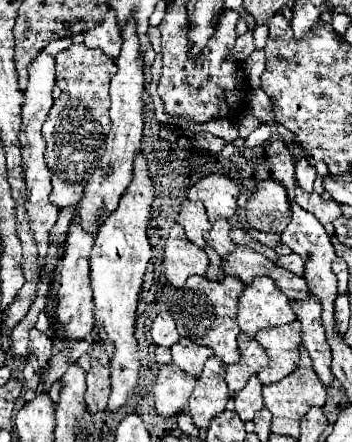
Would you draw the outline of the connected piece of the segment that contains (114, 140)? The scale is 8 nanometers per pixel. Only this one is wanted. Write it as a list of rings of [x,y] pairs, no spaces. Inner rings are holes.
[[[129,17],[129,21],[123,25],[121,29],[121,39],[123,39],[123,47],[121,53],[117,57],[117,73],[111,79],[111,133],[107,135],[107,145],[105,145],[105,153],[99,159],[99,165],[95,167],[95,171],[91,173],[87,185],[85,185],[85,193],[83,199],[79,201],[77,209],[81,213],[81,219],[85,221],[85,229],[89,231],[97,231],[99,227],[99,209],[101,209],[101,201],[107,207],[107,215],[111,211],[117,209],[117,203],[121,199],[121,195],[125,193],[125,189],[129,187],[131,179],[133,179],[133,163],[139,155],[141,149],[141,133],[143,133],[143,85],[145,85],[145,75],[143,75],[143,57],[139,51],[139,37],[135,33],[135,19]]]

